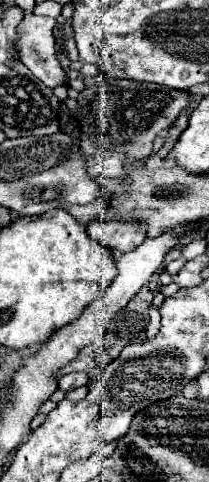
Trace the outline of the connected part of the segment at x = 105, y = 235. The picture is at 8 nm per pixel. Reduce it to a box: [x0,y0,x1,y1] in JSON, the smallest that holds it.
[86,220,146,252]

